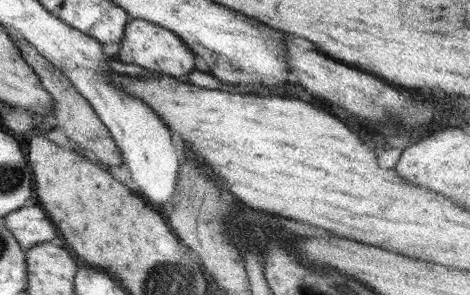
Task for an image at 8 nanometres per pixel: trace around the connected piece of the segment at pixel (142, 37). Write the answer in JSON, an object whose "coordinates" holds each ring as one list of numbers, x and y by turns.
{"coordinates":[[138,17,131,18,126,23,119,52,115,58,128,64,138,64,146,70,156,70,156,72,161,72,164,75,173,76,175,79,184,79,196,69,194,63,196,62,196,55,178,35,168,29,163,29,160,25,155,25,153,22]]}

